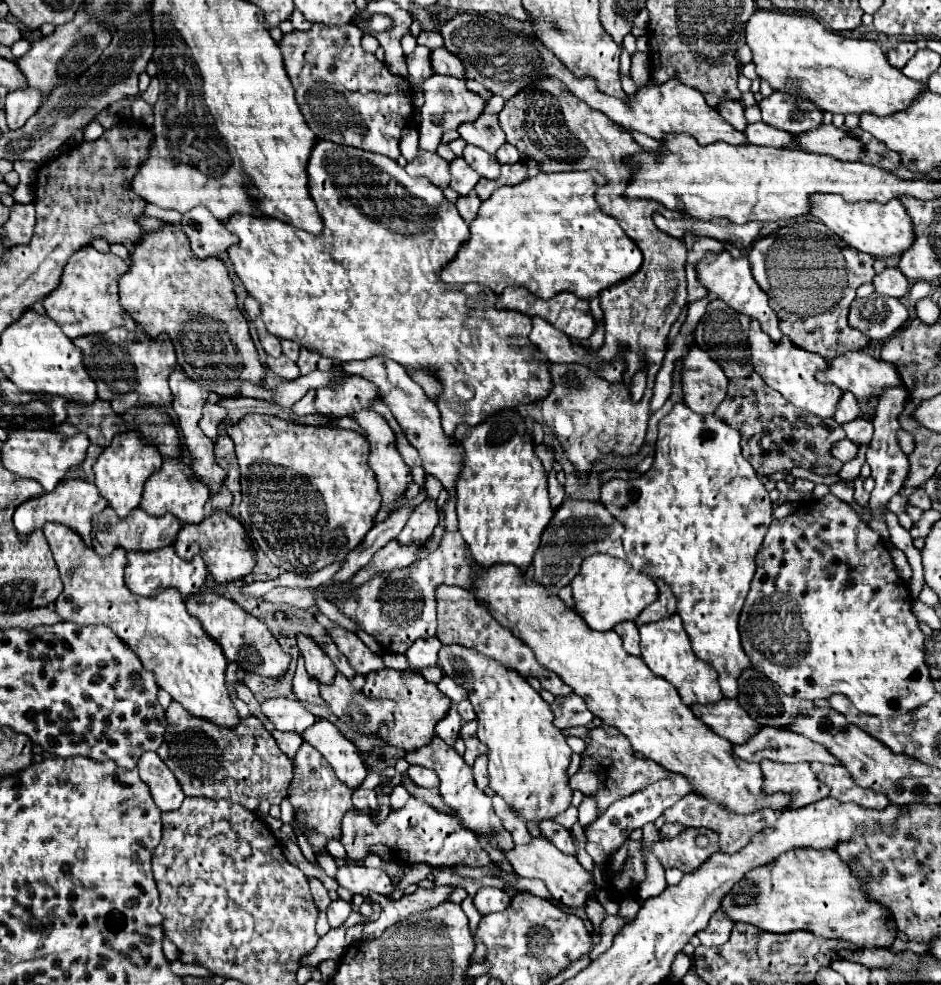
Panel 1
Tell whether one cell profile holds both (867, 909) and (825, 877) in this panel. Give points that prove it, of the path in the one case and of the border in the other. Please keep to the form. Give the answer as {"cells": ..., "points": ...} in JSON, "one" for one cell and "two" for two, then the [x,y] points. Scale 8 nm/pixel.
{"cells":"one","points":[[832,881]]}

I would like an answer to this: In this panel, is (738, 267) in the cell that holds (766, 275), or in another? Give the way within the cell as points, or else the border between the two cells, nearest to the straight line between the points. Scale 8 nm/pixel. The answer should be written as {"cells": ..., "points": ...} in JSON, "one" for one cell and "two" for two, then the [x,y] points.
{"cells":"two","points":[[746,253],[750,261],[752,276],[756,284],[768,295],[770,308],[777,314],[783,336]]}

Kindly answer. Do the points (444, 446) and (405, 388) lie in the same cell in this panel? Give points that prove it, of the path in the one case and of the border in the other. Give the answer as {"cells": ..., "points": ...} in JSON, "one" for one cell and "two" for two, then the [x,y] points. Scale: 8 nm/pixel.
{"cells":"one","points":[[442,440],[436,422]]}

